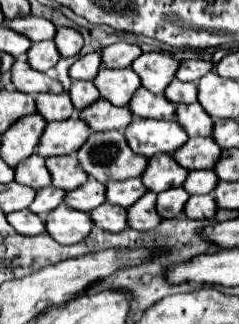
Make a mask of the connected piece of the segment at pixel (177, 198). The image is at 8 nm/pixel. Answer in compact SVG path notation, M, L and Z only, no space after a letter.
M171 188L157 196L157 212L161 218L175 218L183 212L189 194L183 188Z

